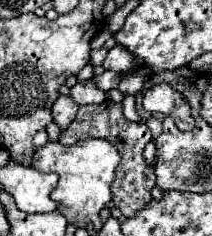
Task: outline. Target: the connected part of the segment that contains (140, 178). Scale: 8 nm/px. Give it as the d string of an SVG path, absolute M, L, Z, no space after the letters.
M105 100L101 104L81 106L75 120L69 124L69 128L61 132L59 142L65 144L65 146L73 146L73 144L77 144L79 140L85 140L85 138L103 138L119 150L121 162L115 170L115 180L111 184L111 194L113 194L115 208L119 208L123 212L123 216L131 218L137 210L141 210L141 206L151 202L151 190L155 186L153 168L145 166L145 162L143 162L143 148L151 140L151 130L143 122L129 122L123 116L121 104Z

